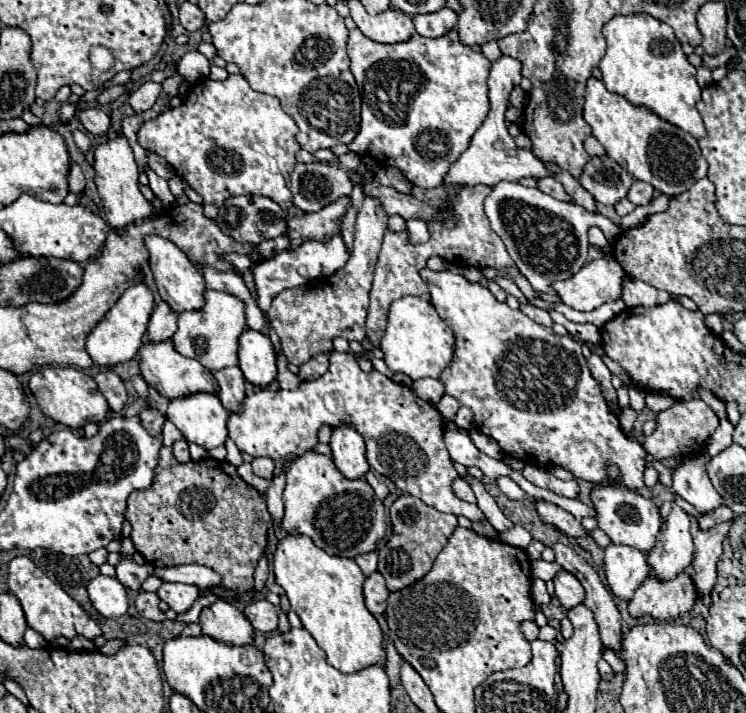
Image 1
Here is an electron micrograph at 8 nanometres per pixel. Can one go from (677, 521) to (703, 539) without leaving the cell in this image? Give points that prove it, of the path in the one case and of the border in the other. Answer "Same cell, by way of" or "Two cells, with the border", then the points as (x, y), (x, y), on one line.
Two cells, with the border (688, 514), (691, 523), (691, 534), (693, 537), (694, 544), (693, 561), (690, 563), (690, 567), (688, 570)

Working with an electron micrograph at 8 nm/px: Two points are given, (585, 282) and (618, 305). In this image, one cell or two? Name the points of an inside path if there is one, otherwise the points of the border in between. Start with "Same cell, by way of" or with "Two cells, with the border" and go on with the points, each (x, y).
Two cells, with the border (559, 301), (575, 310), (590, 312), (607, 302), (621, 298)

